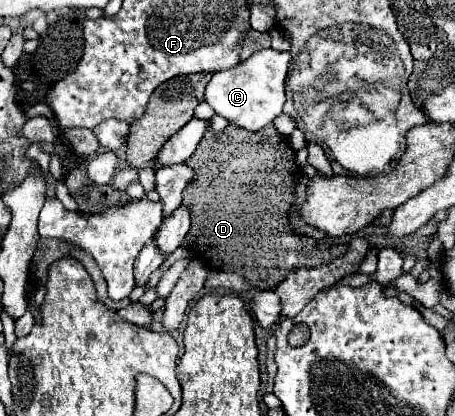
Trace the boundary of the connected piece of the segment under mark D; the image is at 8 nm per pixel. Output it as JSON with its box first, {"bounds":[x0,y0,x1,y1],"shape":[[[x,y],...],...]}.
{"bounds":[183,125,347,289],"shape":[[[229,125],[221,135],[207,131],[187,163],[197,171],[197,175],[183,191],[183,205],[191,211],[191,231],[187,233],[183,247],[191,249],[195,257],[211,269],[237,273],[255,289],[275,289],[291,271],[331,263],[347,251],[347,245],[329,239],[323,231],[303,225],[301,221],[293,225],[289,223],[287,215],[293,207],[293,185],[299,181],[297,175],[301,173],[287,137],[277,133],[273,125],[267,125],[257,133],[235,125]]]}

